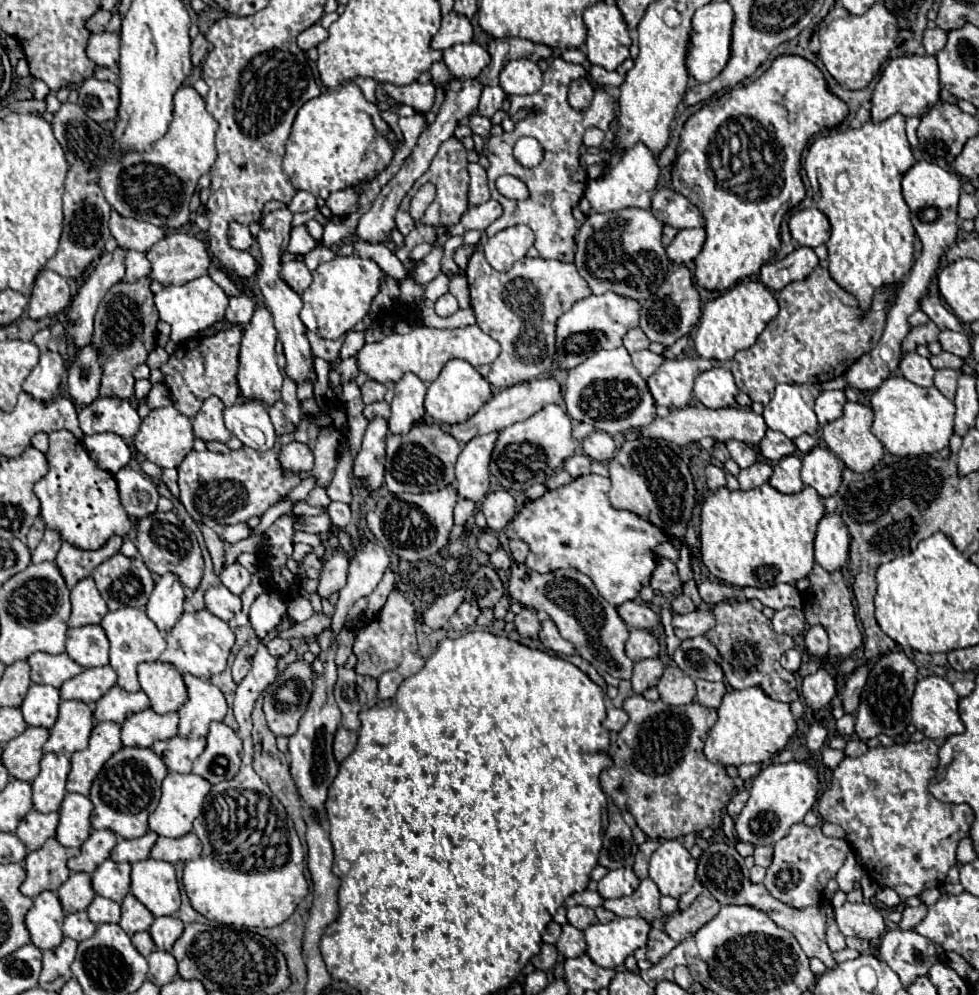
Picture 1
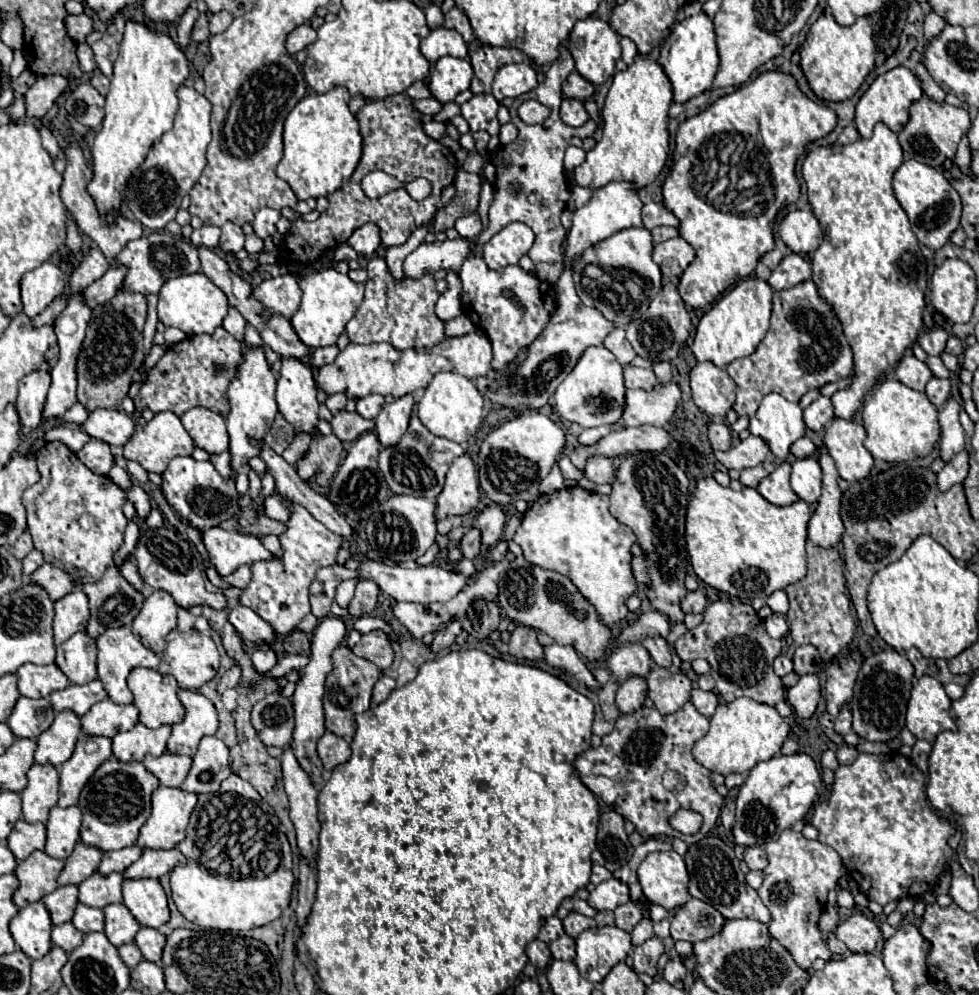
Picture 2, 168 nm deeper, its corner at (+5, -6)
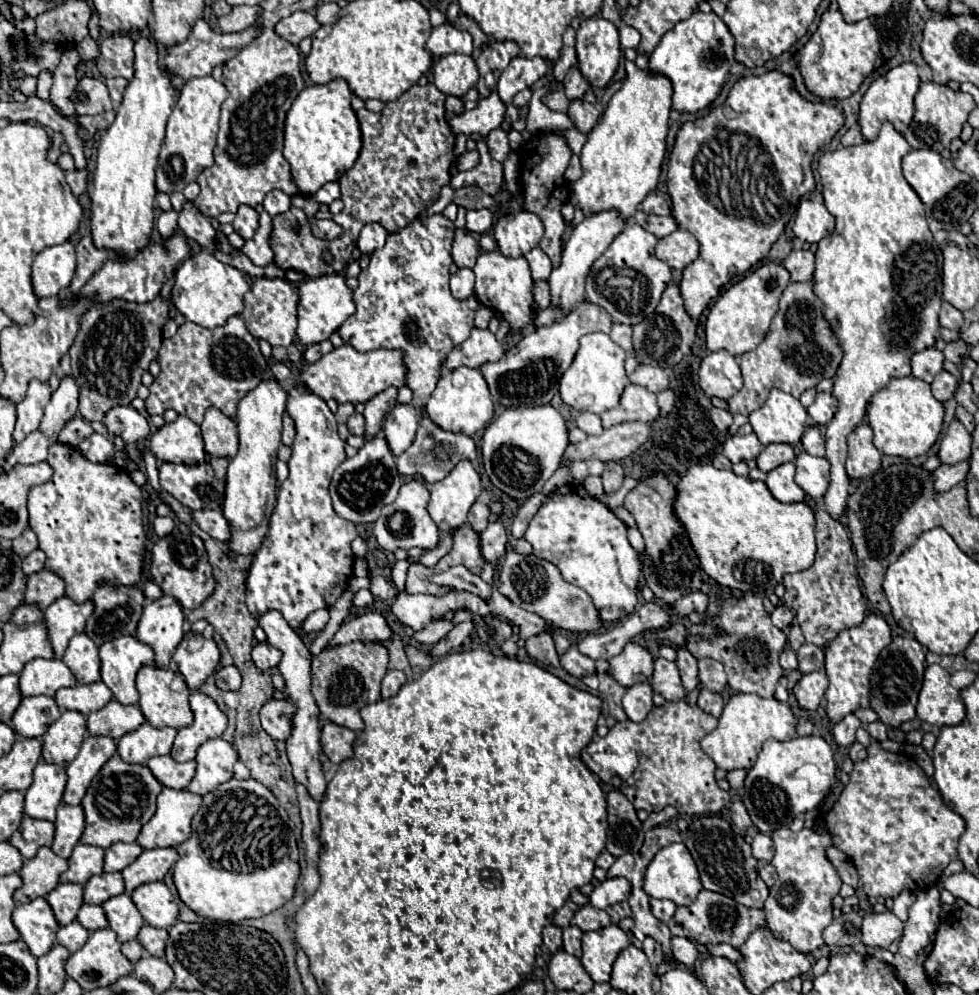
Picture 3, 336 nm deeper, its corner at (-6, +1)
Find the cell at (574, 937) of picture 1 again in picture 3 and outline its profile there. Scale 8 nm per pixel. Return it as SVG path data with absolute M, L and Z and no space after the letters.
M575 925L563 929L563 949L575 957L581 957L581 937L583 931Z

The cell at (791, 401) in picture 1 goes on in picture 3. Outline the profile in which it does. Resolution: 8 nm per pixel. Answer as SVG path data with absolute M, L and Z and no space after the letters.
M771 389L763 407L749 415L749 423L763 445L795 445L801 441L801 435L805 433L807 411L793 395L783 393L781 389Z

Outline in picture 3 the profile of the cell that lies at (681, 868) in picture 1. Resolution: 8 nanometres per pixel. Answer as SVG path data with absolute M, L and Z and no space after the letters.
M683 843L663 847L645 873L645 893L653 899L669 899L677 907L691 905L701 887L697 865Z

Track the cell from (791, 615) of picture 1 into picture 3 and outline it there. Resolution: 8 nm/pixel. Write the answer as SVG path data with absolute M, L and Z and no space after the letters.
M779 603L773 613L771 613L771 621L775 627L779 627L781 631L787 631L791 627L791 621L793 621L793 611L787 609L783 603Z

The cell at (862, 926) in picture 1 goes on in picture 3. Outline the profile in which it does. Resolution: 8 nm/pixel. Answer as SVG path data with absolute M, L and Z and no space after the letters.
M867 913L863 917L861 933L863 945L887 949L903 935L903 923L893 913Z

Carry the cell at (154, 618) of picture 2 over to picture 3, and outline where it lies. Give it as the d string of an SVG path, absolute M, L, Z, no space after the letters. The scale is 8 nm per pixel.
M163 595L157 601L145 605L135 637L153 649L153 665L161 669L169 667L173 651L183 639L183 621L185 615L181 605L169 595Z

